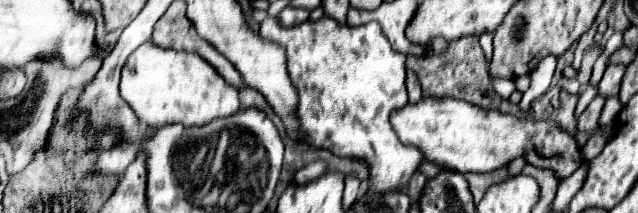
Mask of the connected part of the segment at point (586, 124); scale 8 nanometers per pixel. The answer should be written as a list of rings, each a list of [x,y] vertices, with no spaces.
[[[596,96],[590,104],[588,104],[588,108],[580,114],[580,118],[578,118],[578,130],[580,132],[588,132],[588,130],[594,130],[596,126],[598,126],[598,116],[600,116],[600,110],[602,110],[602,106],[604,106],[604,98],[602,96]]]

